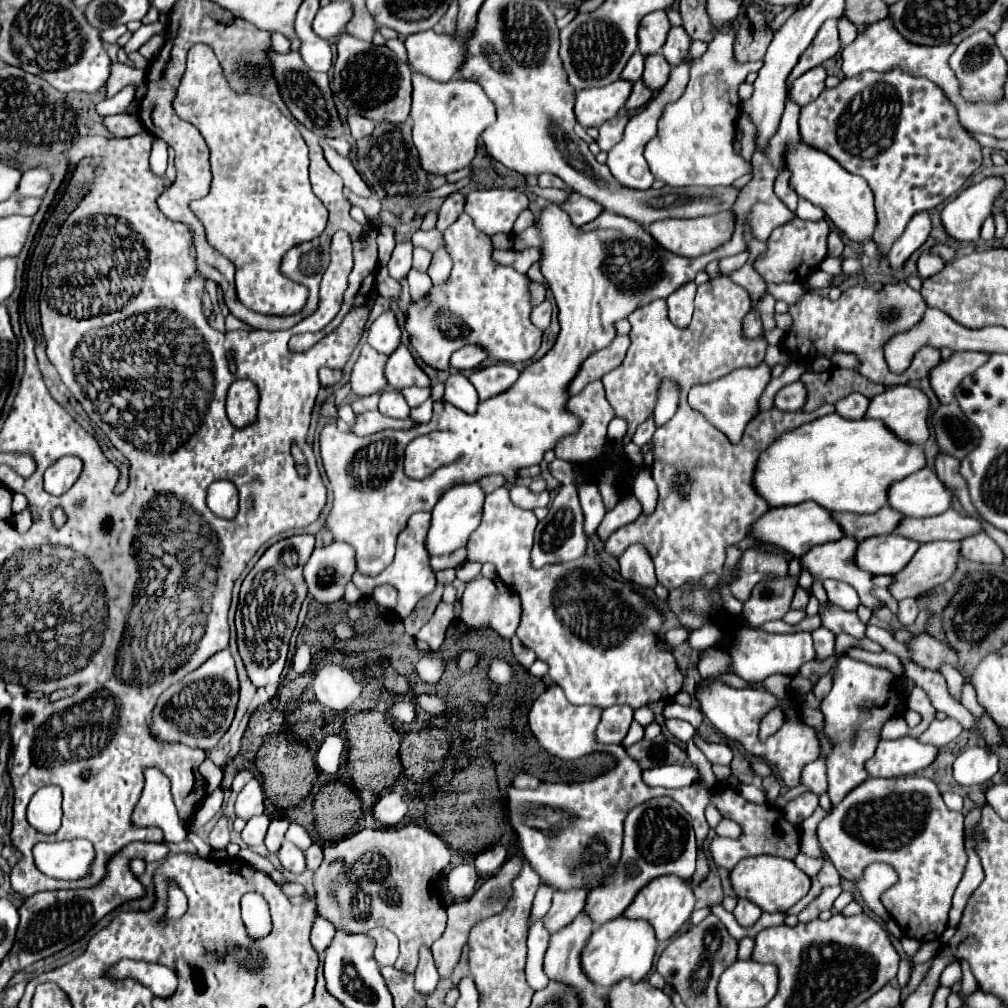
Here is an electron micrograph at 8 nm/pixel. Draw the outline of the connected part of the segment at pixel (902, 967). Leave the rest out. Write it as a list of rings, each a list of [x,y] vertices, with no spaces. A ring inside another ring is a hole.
[[[901,957],[899,961],[899,973],[897,973],[897,981],[899,981],[899,987],[905,987],[907,981],[909,981],[911,973],[911,963],[907,961],[907,957]],[[901,977],[901,979],[899,979]]]

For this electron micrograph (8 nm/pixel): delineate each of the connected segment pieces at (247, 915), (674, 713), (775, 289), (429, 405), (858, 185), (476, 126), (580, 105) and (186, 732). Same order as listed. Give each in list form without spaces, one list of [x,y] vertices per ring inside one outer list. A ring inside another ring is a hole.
[[[247,893],[241,899],[241,915],[251,939],[263,939],[271,931],[271,917],[265,899],[259,893]]]
[[[675,701],[665,707],[665,713],[669,713],[669,718],[689,722],[695,729],[698,729],[699,725],[703,723],[703,715],[701,715],[701,711],[697,707],[683,707],[683,705],[677,705]]]
[[[781,283],[781,285],[767,285],[769,287],[769,293],[775,297],[775,299],[781,299],[785,301],[787,305],[795,305],[805,293],[807,289],[801,285],[801,283]]]
[[[427,399],[423,405],[419,405],[417,409],[411,409],[409,419],[415,423],[427,423],[431,419],[431,409],[433,409],[433,401]]]
[[[799,141],[797,145],[787,145],[785,161],[787,169],[791,171],[791,187],[799,197],[821,207],[833,221],[833,225],[841,233],[845,233],[851,241],[861,245],[873,241],[873,229],[877,225],[877,217],[875,217],[873,191],[865,183],[865,179],[861,179],[859,175],[851,175],[831,155],[827,155],[825,151],[817,151],[815,147],[809,147],[803,141]]]
[[[413,73],[413,141],[421,169],[429,175],[447,175],[467,167],[477,149],[479,135],[495,119],[495,105],[485,91],[473,81],[447,81],[439,83],[421,73]]]
[[[615,81],[603,89],[585,89],[577,93],[575,101],[575,115],[577,121],[587,127],[599,127],[611,117],[617,115],[617,111],[625,105],[627,97],[631,93],[629,81]]]
[[[227,649],[207,659],[197,671],[185,675],[179,683],[171,685],[153,711],[153,735],[163,741],[177,741],[189,747],[213,749],[227,733],[239,701],[239,677],[233,655]]]

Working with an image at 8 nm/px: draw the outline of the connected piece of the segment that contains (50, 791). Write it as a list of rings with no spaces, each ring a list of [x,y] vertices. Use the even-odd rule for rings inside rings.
[[[55,785],[39,789],[27,807],[27,821],[45,835],[61,827],[61,815],[61,789]]]

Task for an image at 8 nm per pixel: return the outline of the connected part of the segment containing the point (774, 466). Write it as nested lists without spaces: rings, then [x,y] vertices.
[[[833,413],[815,419],[811,423],[805,423],[793,431],[787,431],[773,443],[773,447],[763,451],[755,471],[755,487],[769,503],[773,503],[773,507],[797,505],[811,499],[829,511],[873,513],[883,505],[887,505],[887,489],[893,483],[909,477],[911,473],[923,469],[925,465],[927,459],[923,445],[911,445],[899,439],[897,435],[893,435],[893,431],[889,431],[889,427],[885,427],[885,423],[877,419],[855,421]]]

